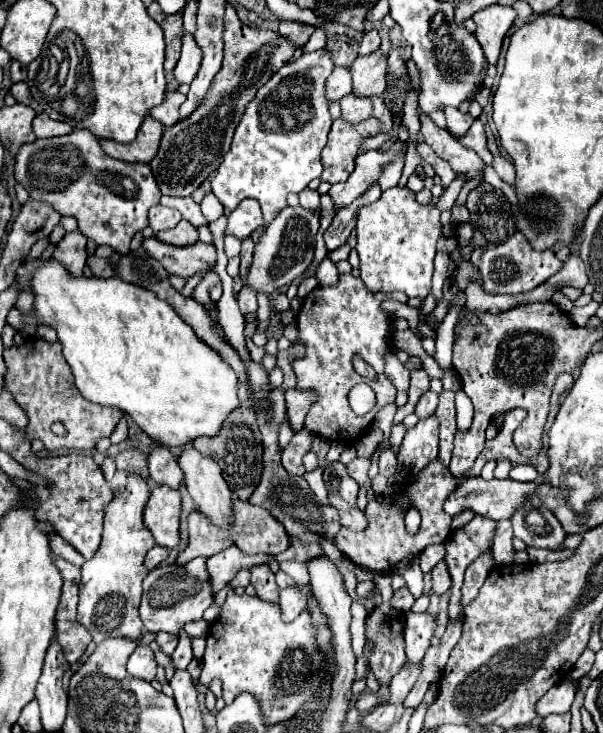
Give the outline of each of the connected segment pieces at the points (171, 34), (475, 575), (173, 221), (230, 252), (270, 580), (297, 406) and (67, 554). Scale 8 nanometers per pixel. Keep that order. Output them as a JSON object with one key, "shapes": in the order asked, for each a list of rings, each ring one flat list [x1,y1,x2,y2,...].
{"shapes":[[[154,1,148,7,148,15,164,29,164,39,166,39,166,71,170,73,180,57,180,39,182,39,182,11,174,15,164,15,160,5]],[[490,551,482,553,476,561,470,563,470,567,466,569,464,585,462,585,462,605,468,605,476,597,478,587,486,581,492,567,494,567,494,559]],[[156,205,156,207,150,209,148,219,150,219,150,227,152,227,154,231,162,231,162,229,172,229,172,227,176,227,176,225,180,223,182,215,180,215,180,211,176,211,176,209]],[[226,235,226,239,224,239,224,253,226,253,228,259,230,257,238,257,238,253,240,253,240,241,236,237,232,237,232,235]],[[258,565,250,569,250,583,256,589,256,595,264,601,278,601,278,585,274,573,268,565]],[[297,388,288,389,284,394,286,407,288,407,288,419,294,431,300,431,304,425,304,417,310,409,310,405,317,400,317,394,311,390]],[[54,533,54,535,50,537,50,549,52,549,52,553,56,553,58,557,64,557,66,561,70,561,70,563,74,563,74,565,78,565,78,567,84,565,84,557,82,557,66,539,62,539,58,533]]]}

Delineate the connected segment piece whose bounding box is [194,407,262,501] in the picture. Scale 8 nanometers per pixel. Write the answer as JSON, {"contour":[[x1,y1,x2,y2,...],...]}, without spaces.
{"contour":[[246,407,234,409,228,415,226,423,222,425,220,435,216,435,212,439,200,437,200,439,194,441,194,447,204,457,216,459,216,463,222,469,222,475,224,475,228,487,234,493,234,497,240,499,240,501,248,501,248,497,252,495,252,491,260,483,260,473,262,473,262,437,260,437,256,413,252,409,246,409]]}

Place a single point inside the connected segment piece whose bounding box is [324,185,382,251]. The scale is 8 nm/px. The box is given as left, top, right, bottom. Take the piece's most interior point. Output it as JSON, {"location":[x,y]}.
{"location":[344,221]}

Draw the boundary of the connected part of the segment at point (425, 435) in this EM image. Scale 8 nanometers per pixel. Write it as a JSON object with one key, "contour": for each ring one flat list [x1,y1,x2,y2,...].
{"contour":[[430,415,418,421,414,429,408,429,404,441,396,453,398,467,410,469,412,473,422,471,438,455,438,419]]}

